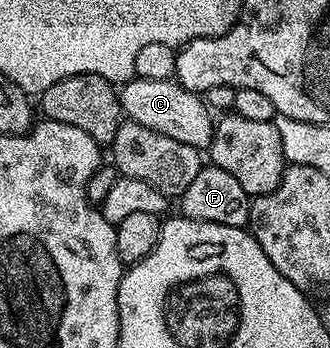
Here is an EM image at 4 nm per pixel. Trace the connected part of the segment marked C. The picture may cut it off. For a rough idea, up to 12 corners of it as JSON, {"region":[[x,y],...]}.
{"region":[[177,79],[126,81],[125,119],[199,150],[215,117]]}

